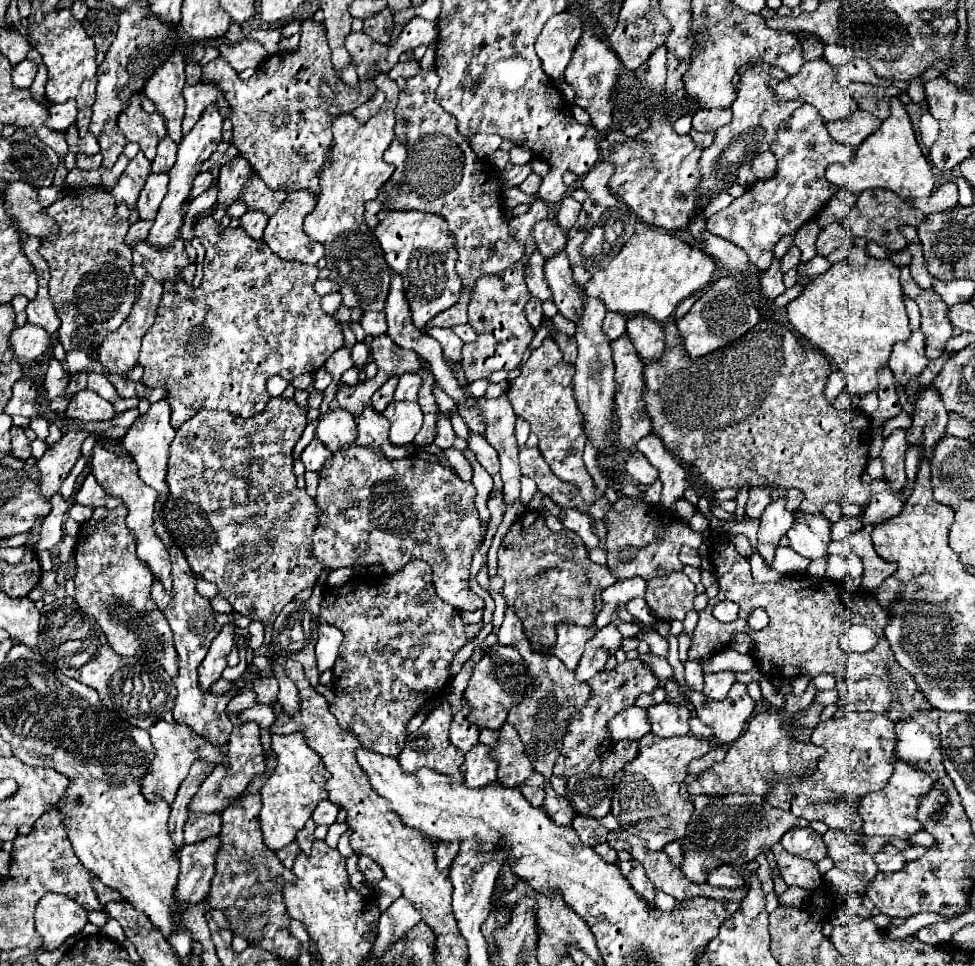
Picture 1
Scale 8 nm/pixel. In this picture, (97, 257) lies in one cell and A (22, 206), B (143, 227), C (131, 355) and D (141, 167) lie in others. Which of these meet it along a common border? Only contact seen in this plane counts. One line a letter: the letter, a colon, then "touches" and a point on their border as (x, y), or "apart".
A: touches (57, 226)
B: touches (125, 237)
C: touches (121, 324)
D: touches (118, 202)

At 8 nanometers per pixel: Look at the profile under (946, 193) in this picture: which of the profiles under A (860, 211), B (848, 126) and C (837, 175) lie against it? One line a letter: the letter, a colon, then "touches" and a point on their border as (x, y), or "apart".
A: touches (917, 208)
B: apart
C: touches (924, 196)

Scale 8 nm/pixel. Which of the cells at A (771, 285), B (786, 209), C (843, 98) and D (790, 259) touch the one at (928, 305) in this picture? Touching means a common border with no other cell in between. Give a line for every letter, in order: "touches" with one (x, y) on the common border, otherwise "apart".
A: apart
B: apart
C: apart
D: apart

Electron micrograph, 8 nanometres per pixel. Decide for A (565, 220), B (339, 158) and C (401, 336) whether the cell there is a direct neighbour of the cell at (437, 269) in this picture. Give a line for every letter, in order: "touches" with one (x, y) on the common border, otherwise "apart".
A: apart
B: touches (382, 251)
C: touches (407, 301)

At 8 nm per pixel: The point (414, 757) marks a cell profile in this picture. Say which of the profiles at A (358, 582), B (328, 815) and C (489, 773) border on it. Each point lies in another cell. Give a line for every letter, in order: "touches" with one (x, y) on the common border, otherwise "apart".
A: touches (404, 745)
B: apart
C: touches (460, 768)

